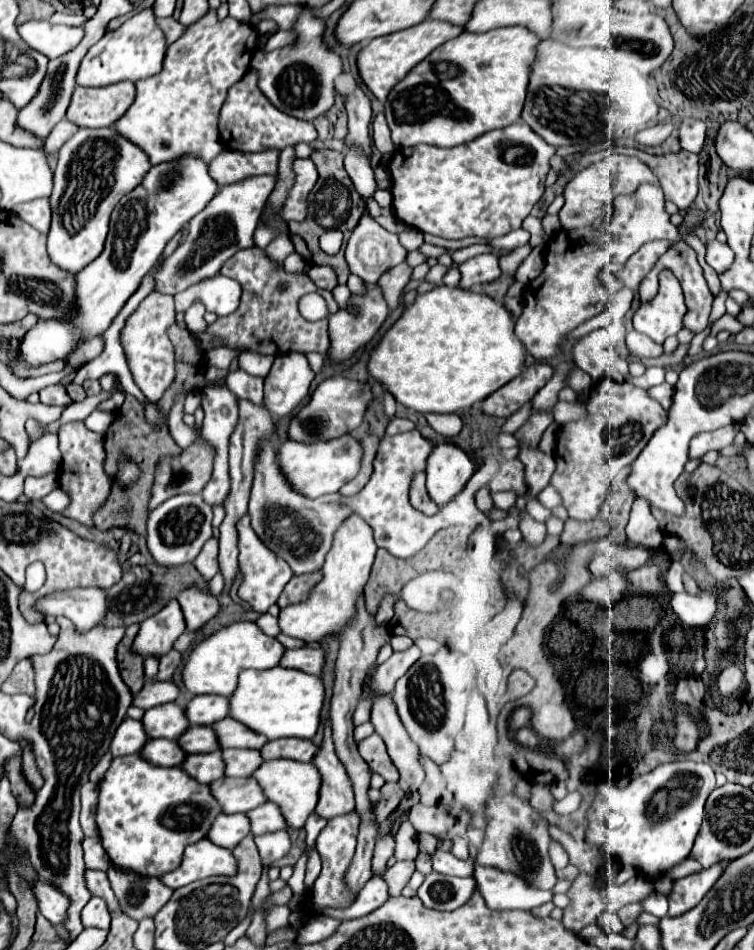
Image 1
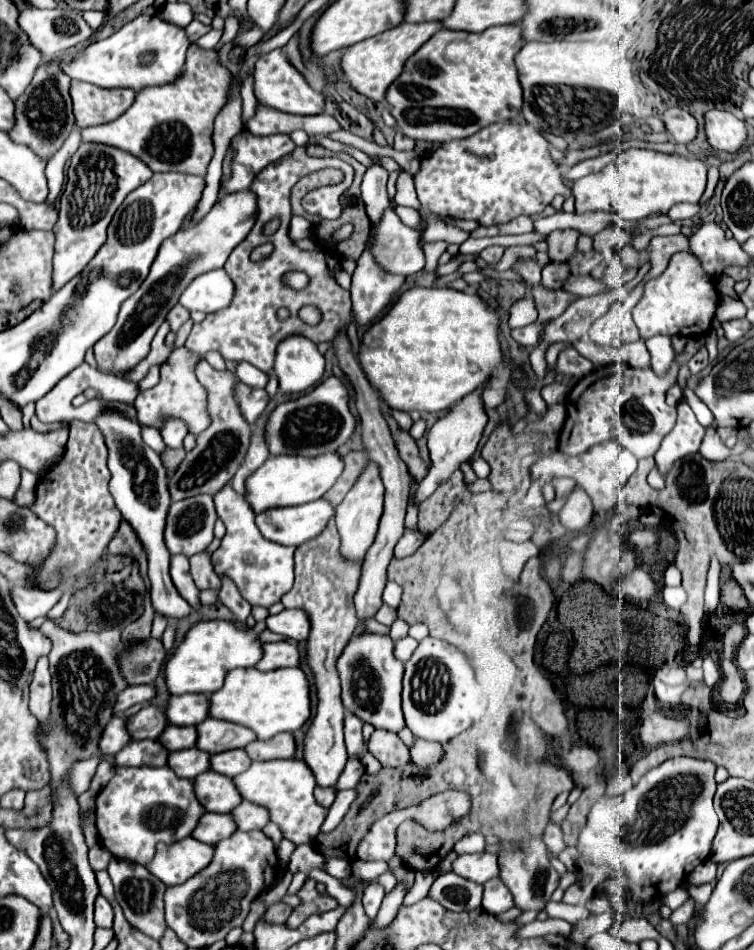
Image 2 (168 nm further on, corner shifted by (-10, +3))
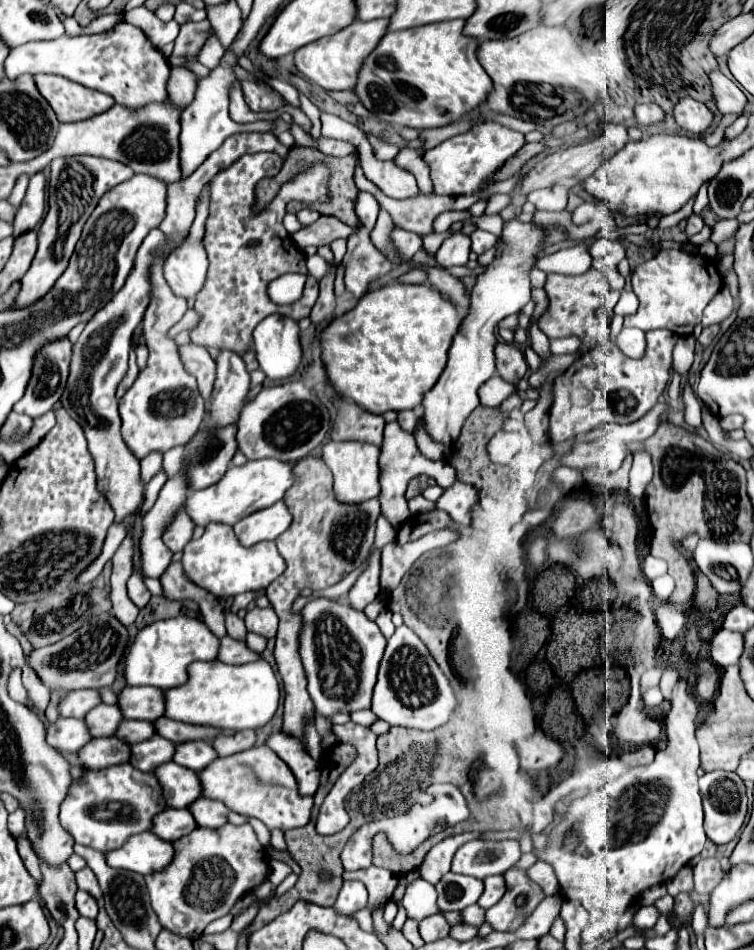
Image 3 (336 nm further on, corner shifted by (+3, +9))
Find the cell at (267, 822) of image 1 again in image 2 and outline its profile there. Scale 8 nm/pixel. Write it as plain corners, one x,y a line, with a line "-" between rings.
241,802
239,808
235,808
231,814
233,814
239,830
261,830
271,822
271,820
267,820
267,810
259,808
259,804
251,804
251,802

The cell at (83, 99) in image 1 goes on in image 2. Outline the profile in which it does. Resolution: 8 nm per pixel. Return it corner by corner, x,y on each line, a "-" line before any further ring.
71,82
71,98
73,98
73,114
75,124
79,128
107,124
117,120
135,100
131,88
107,90
99,86
91,86
87,82

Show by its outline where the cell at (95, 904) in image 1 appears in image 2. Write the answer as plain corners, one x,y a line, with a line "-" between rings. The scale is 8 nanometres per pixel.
97,896
95,900
95,924
101,928
113,926
113,906
103,896

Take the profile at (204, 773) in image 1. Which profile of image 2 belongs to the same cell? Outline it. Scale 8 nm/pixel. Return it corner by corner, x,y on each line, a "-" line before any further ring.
187,748
179,752
171,752
167,762
177,776
181,778
195,778
207,770
211,770
211,754
199,748

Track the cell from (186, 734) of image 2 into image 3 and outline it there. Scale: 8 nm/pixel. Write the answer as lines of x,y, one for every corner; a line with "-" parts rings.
126,720
126,722
122,722
122,726
118,726
118,734
114,734
114,736
116,736
116,738
122,738
122,742
136,744
136,742
142,742
142,740
152,738
154,734
156,734
156,732
154,732
152,722

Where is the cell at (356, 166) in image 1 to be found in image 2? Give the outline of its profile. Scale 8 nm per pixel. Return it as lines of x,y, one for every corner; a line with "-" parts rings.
385,208
383,216
379,222
371,224
371,236
367,240
367,250
373,254
375,262
389,274
401,274
401,276
411,276
425,266
425,254
421,246
421,234
409,226
405,226
393,208

